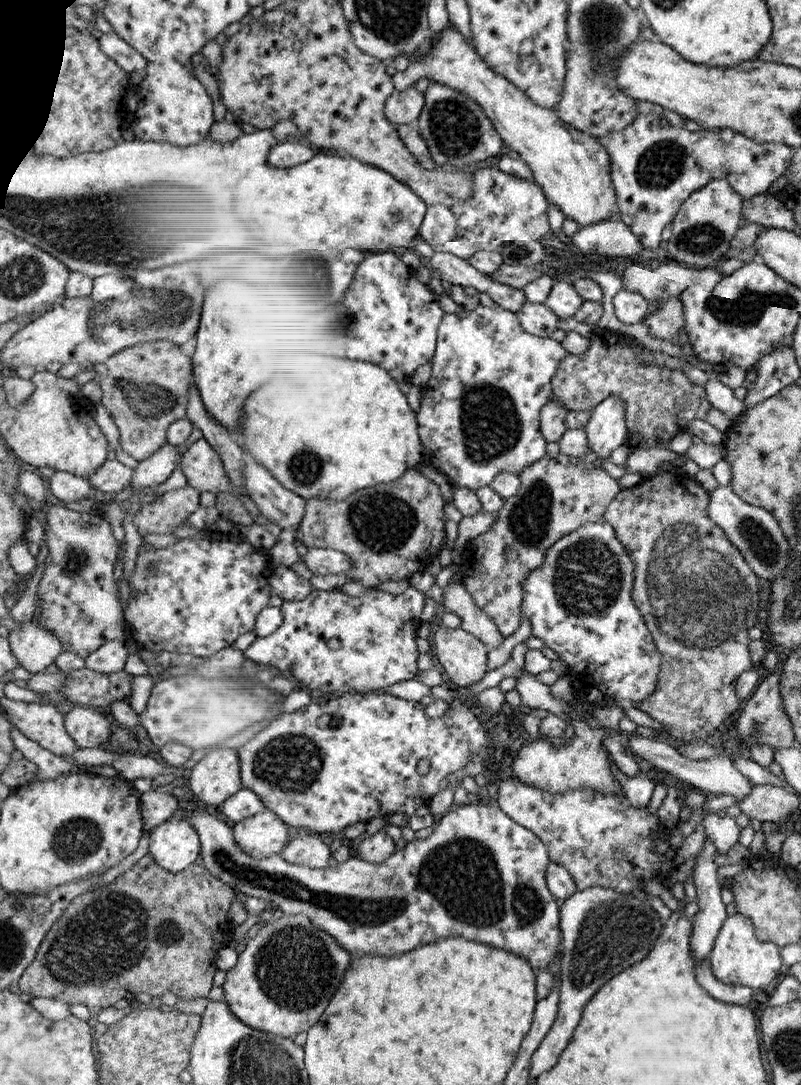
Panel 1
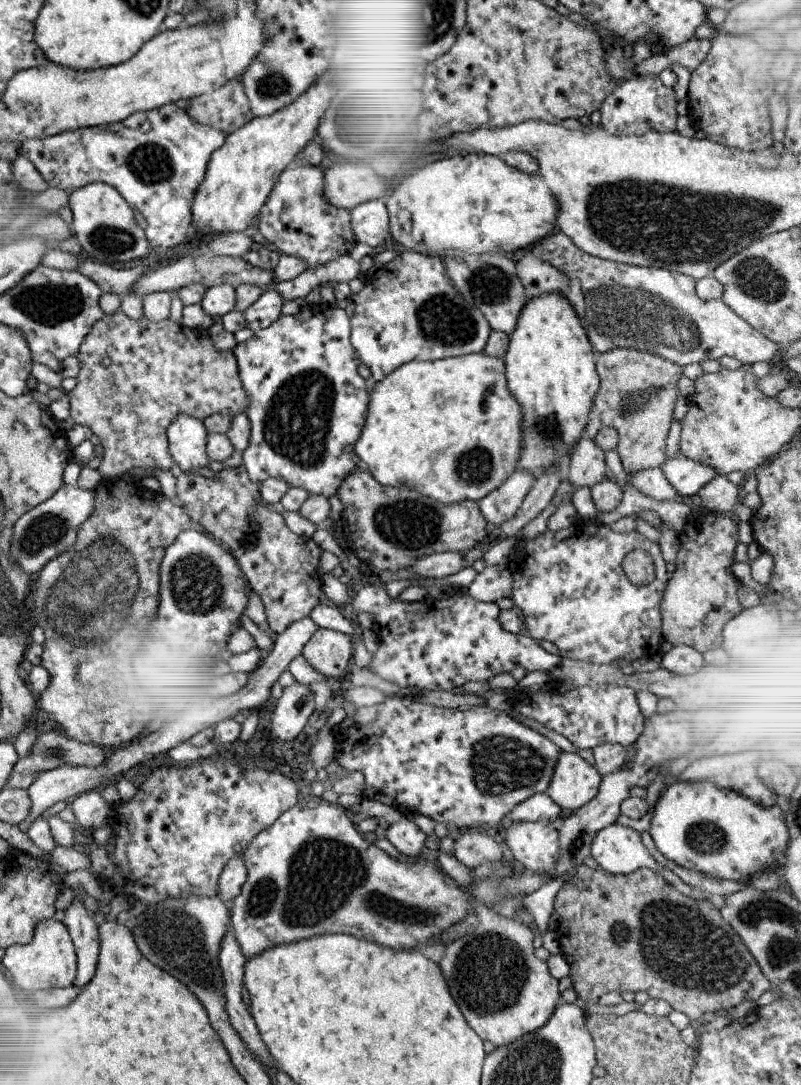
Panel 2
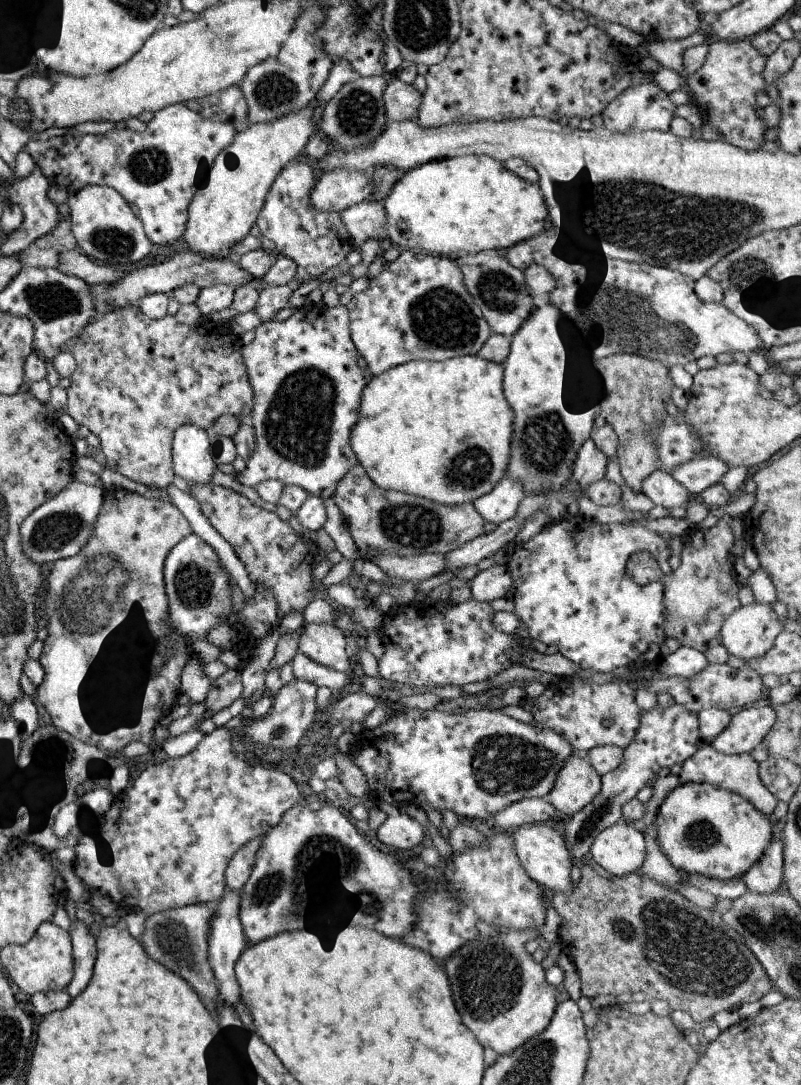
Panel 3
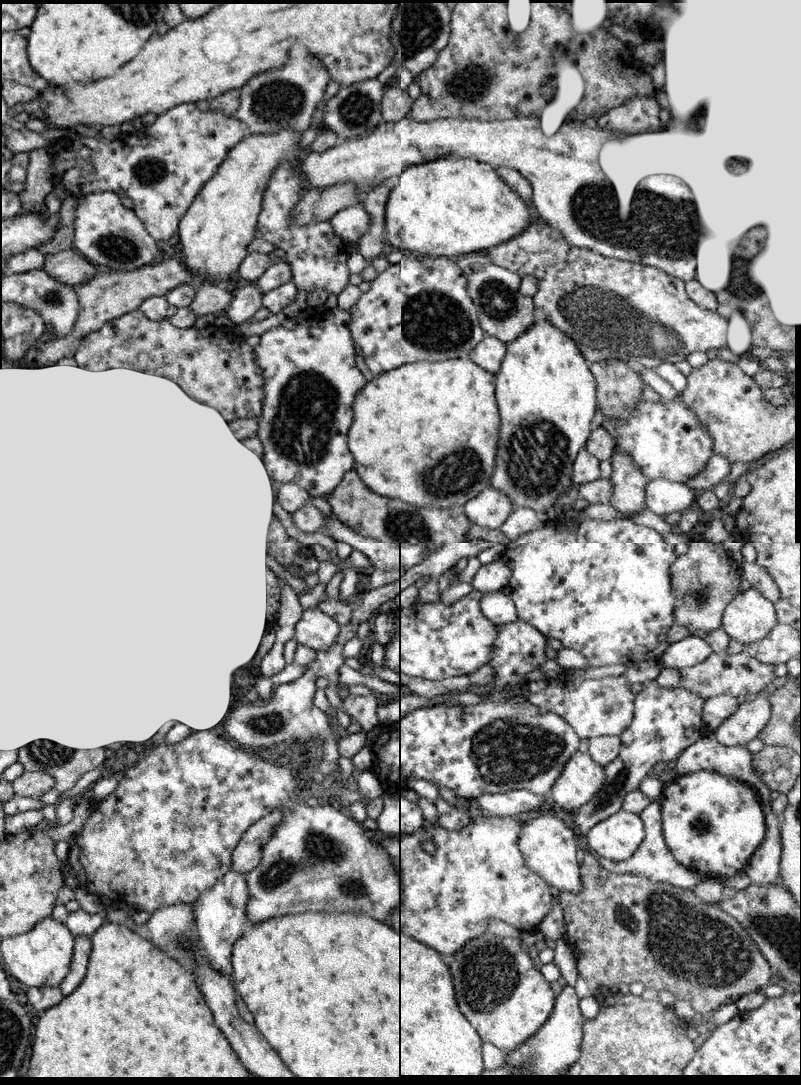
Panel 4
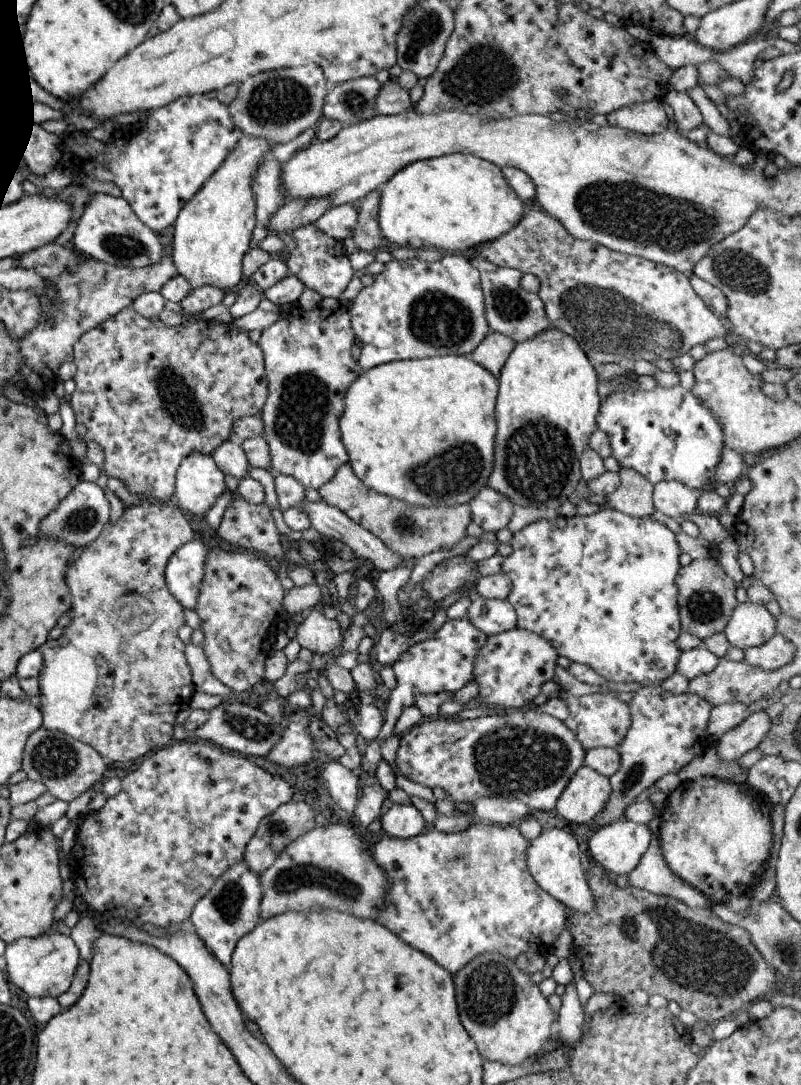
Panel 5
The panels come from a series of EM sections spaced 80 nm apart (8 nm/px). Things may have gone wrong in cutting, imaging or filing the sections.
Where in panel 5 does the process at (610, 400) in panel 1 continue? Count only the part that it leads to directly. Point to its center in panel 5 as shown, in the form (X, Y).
(199, 482)

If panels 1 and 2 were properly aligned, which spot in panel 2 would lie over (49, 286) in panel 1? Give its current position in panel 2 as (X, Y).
(738, 287)

